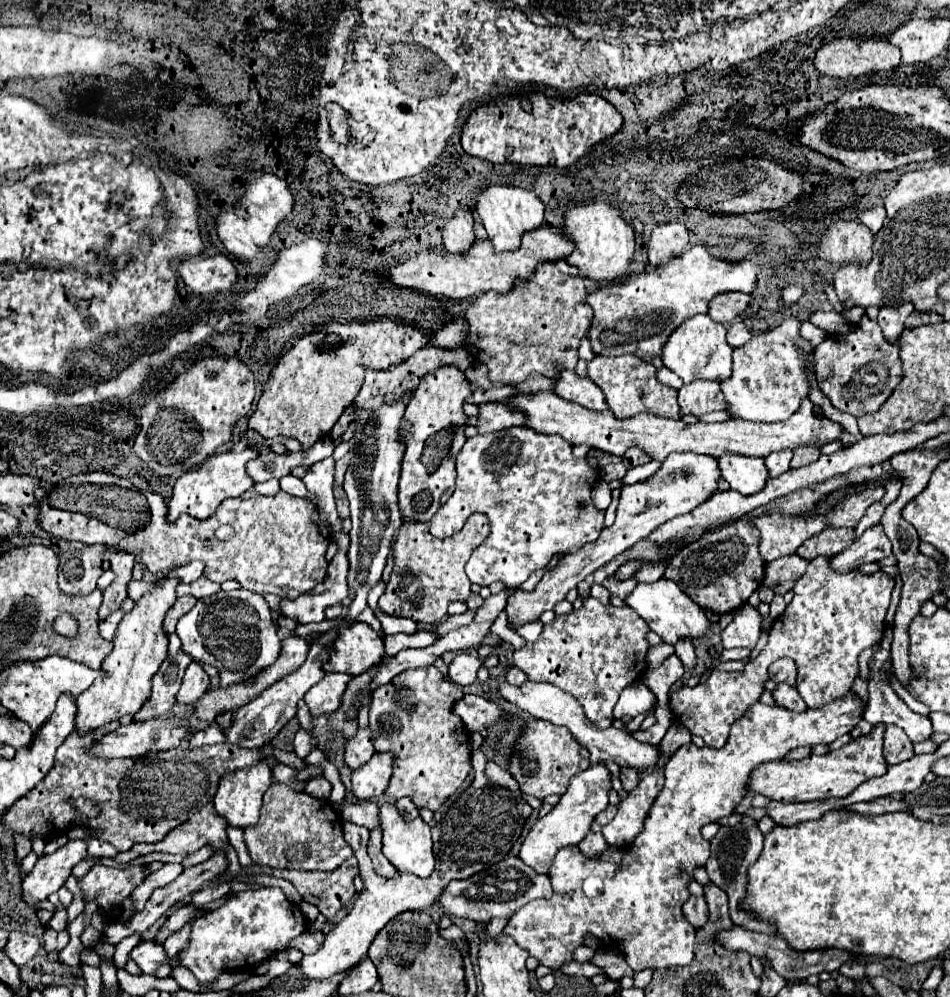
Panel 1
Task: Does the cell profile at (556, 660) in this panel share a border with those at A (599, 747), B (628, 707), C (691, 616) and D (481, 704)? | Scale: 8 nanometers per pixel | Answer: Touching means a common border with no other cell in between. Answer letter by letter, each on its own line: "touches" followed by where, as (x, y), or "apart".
A: touches (575, 701)
B: touches (620, 693)
C: touches (639, 616)
D: apart

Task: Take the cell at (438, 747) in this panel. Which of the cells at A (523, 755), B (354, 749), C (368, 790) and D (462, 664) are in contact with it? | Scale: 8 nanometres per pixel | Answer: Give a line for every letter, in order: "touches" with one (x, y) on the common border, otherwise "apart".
A: apart
B: touches (373, 739)
C: touches (391, 766)
D: touches (456, 683)

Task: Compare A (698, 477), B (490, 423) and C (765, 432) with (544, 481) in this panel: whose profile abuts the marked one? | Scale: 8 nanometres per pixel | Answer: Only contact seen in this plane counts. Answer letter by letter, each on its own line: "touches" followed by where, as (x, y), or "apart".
A: touches (584, 545)
B: touches (502, 429)
C: touches (549, 433)

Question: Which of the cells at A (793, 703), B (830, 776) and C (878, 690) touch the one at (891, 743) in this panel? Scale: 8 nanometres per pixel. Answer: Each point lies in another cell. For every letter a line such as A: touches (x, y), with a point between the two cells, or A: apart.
A: apart
B: touches (883, 747)
C: touches (902, 730)

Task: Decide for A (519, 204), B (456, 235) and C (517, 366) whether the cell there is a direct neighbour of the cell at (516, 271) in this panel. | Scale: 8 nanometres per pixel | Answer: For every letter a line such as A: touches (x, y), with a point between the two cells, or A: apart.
A: touches (520, 243)
B: touches (462, 254)
C: touches (518, 281)

